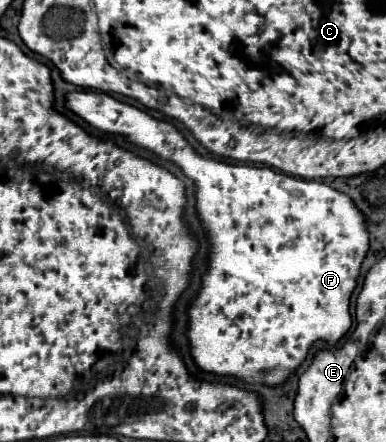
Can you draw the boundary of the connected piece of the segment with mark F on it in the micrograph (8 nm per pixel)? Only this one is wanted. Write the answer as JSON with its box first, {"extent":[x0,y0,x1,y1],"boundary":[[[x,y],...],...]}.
{"extent":[67,90,369,386],"boundary":[[[78,90],[67,94],[67,106],[69,110],[73,110],[77,116],[81,116],[85,122],[89,122],[93,128],[97,130],[103,130],[103,132],[111,132],[111,134],[123,134],[127,140],[135,142],[137,146],[141,148],[147,148],[151,152],[155,152],[159,158],[163,160],[171,160],[175,162],[177,166],[181,166],[181,170],[191,178],[195,180],[195,186],[197,186],[197,212],[199,212],[199,218],[209,234],[209,240],[213,244],[211,248],[211,266],[209,266],[209,272],[207,276],[203,278],[203,288],[199,292],[199,296],[193,300],[191,308],[189,308],[189,342],[191,342],[191,356],[195,360],[195,364],[201,368],[201,370],[207,370],[207,372],[217,372],[217,374],[231,374],[231,376],[239,376],[247,382],[263,382],[263,384],[269,384],[269,386],[277,386],[277,384],[283,384],[287,380],[287,376],[303,362],[303,358],[307,356],[307,350],[313,342],[317,340],[325,340],[325,342],[331,342],[335,344],[337,340],[341,340],[347,330],[351,328],[351,314],[349,314],[349,296],[355,288],[355,280],[357,280],[357,274],[359,274],[359,268],[361,268],[361,262],[369,250],[369,234],[365,230],[365,218],[363,214],[355,208],[355,204],[341,192],[329,188],[327,184],[319,184],[319,182],[309,182],[309,180],[301,180],[301,178],[293,178],[293,176],[287,176],[287,174],[281,174],[281,172],[275,172],[271,168],[257,168],[257,166],[237,166],[237,164],[227,164],[227,162],[221,162],[221,160],[215,160],[215,158],[207,158],[207,156],[201,156],[195,152],[195,148],[185,140],[185,136],[169,122],[165,120],[157,120],[157,118],[151,118],[147,112],[127,104],[127,102],[119,102],[117,98],[113,98],[111,94],[107,92],[100,92],[95,90]]]}

